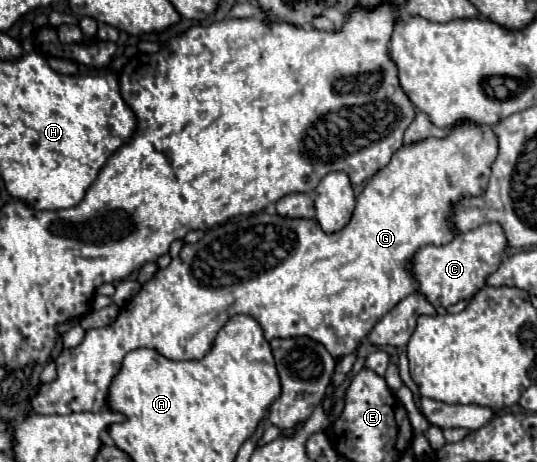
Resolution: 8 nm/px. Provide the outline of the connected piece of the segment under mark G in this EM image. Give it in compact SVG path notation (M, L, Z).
M462 122L450 130L444 140L428 138L402 146L392 156L390 164L366 184L356 200L352 220L340 232L324 234L316 220L282 218L276 214L274 204L258 214L238 216L206 230L204 238L196 244L186 244L168 268L158 270L130 304L120 310L110 326L88 330L76 348L64 348L58 354L56 380L38 386L26 414L70 414L76 404L84 404L84 412L100 412L108 406L108 388L130 350L152 348L168 360L200 360L200 356L212 348L220 324L236 314L256 318L264 328L266 340L308 336L324 344L334 358L352 354L372 326L404 296L416 290L416 282L408 268L410 256L422 246L440 246L454 238L448 222L450 208L462 196L478 196L486 190L490 164L496 154L498 142L490 126Z

